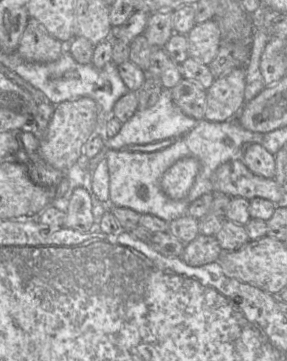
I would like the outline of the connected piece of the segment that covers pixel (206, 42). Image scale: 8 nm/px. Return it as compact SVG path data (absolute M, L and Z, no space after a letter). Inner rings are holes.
M214 19L196 24L186 36L190 57L205 65L214 60L221 43L220 29Z

